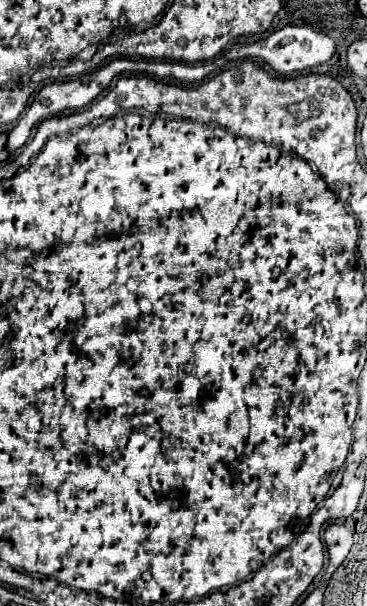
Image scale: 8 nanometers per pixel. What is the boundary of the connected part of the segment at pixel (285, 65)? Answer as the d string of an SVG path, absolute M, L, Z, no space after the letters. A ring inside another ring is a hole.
M285 26L277 32L273 32L271 36L267 36L265 40L259 40L255 44L249 44L243 48L241 56L245 58L259 58L265 64L269 64L277 74L289 76L293 72L301 72L313 66L319 66L323 62L327 62L331 56L335 54L335 42L323 34L323 32L315 32L309 26Z

